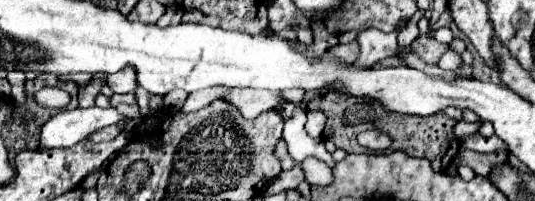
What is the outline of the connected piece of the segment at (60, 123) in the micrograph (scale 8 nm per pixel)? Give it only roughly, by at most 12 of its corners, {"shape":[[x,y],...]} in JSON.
{"shape":[[116,108],[60,110],[40,130],[44,148],[68,148],[126,120]]}

